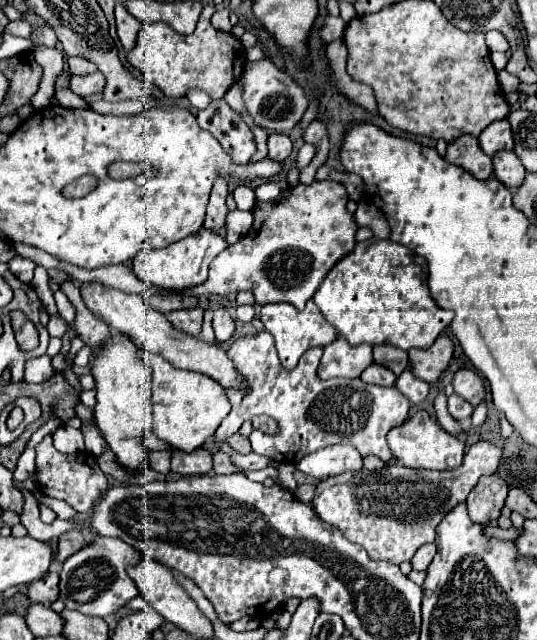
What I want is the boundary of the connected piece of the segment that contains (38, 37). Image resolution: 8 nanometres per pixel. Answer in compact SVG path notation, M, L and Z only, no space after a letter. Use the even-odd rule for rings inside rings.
M49 26L43 28L41 32L35 32L35 28L33 28L31 38L35 38L35 42L43 44L43 46L57 46L57 36L55 36L55 32Z

